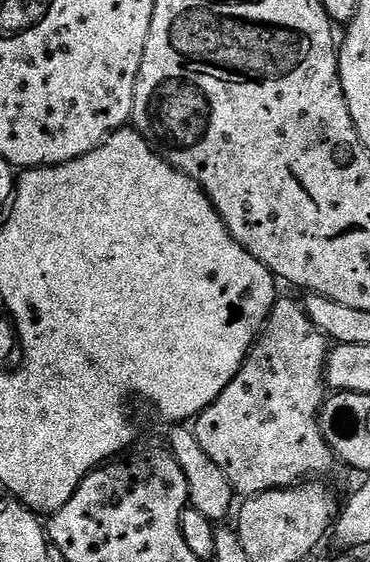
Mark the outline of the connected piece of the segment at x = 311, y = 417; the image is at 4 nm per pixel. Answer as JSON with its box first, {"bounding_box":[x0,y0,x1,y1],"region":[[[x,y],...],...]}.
{"bounding_box":[192,296,335,499],"region":[[[278,296],[277,302],[271,307],[271,315],[265,321],[265,327],[261,330],[261,335],[253,344],[249,354],[245,356],[245,362],[241,364],[239,375],[235,375],[235,379],[231,379],[231,383],[227,383],[227,387],[223,387],[223,391],[219,395],[219,399],[215,399],[215,403],[211,403],[201,412],[195,419],[192,426],[193,434],[199,439],[199,447],[203,447],[203,451],[207,451],[207,456],[211,458],[215,464],[221,468],[223,475],[227,475],[227,479],[233,485],[234,494],[240,495],[242,498],[248,499],[256,493],[266,493],[272,489],[292,489],[295,485],[300,485],[306,479],[321,479],[324,473],[329,473],[335,466],[335,458],[331,447],[325,442],[325,436],[321,430],[321,422],[319,414],[321,406],[327,400],[327,382],[325,379],[325,362],[329,360],[331,352],[330,342],[324,333],[319,331],[319,327],[315,327],[315,323],[311,323],[311,319],[307,315],[304,304],[300,300],[296,301],[293,297]]]}

